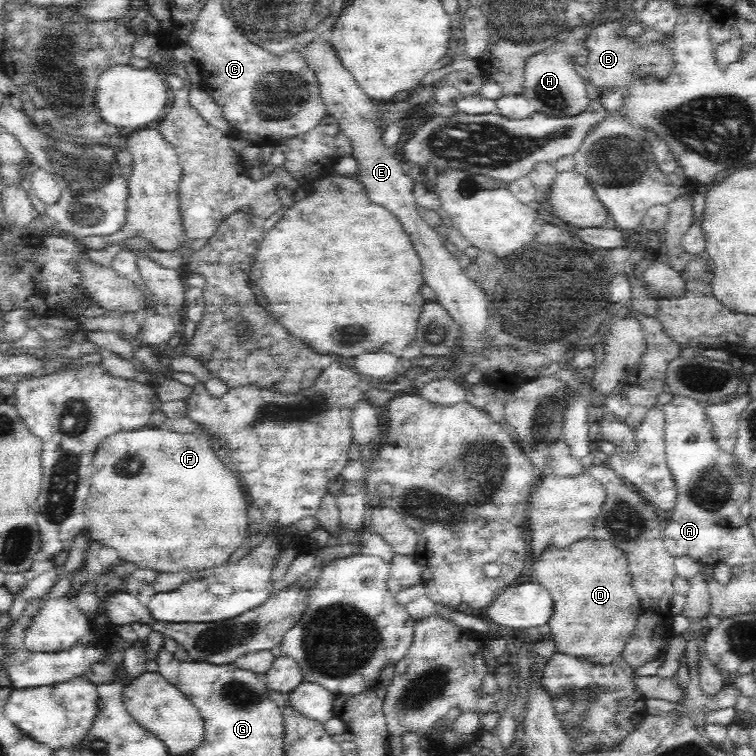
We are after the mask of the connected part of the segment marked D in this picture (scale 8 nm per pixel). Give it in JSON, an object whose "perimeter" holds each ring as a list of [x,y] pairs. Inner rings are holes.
{"perimeter":[[[592,534],[584,540],[571,544],[568,548],[546,548],[535,562],[534,582],[543,586],[549,593],[554,604],[554,614],[548,620],[552,640],[556,651],[586,660],[597,666],[613,664],[622,655],[626,642],[637,623],[640,601],[630,583],[630,571],[626,563],[626,555],[612,541],[598,540]]]}

